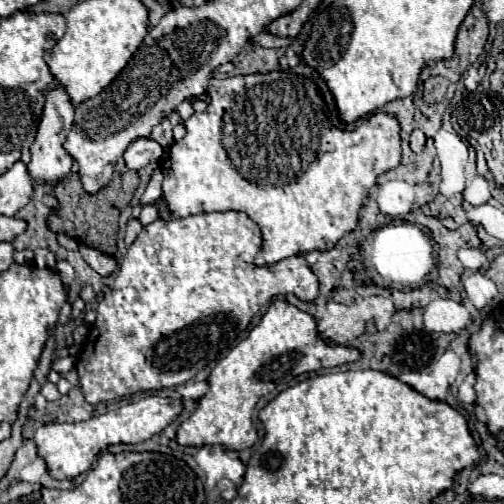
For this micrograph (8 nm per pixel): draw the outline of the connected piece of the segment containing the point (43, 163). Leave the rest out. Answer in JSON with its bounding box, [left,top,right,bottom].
[28,88,74,184]

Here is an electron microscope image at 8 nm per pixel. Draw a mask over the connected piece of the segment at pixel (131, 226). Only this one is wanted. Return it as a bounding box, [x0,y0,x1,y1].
[124,218,142,246]

